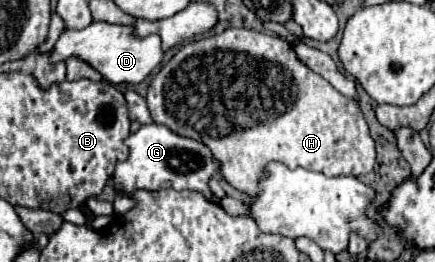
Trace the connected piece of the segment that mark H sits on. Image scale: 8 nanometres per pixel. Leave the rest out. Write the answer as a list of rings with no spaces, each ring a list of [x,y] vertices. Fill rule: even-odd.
[[[226,29],[224,33],[182,45],[180,51],[154,75],[146,101],[154,123],[204,143],[212,151],[212,159],[220,163],[222,177],[250,197],[258,193],[256,181],[268,161],[282,161],[288,167],[304,167],[330,177],[360,177],[370,173],[376,161],[374,141],[356,101],[336,91],[324,77],[300,63],[288,41],[266,33]]]

